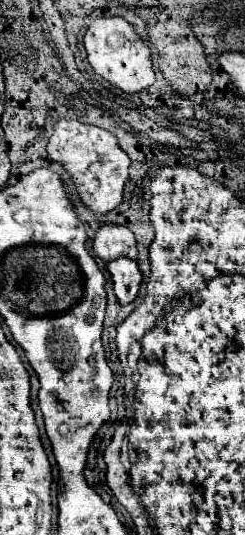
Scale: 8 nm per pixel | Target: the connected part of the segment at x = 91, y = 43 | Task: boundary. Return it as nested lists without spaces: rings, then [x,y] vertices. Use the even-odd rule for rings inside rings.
[[[120,16],[112,18],[98,18],[94,20],[86,34],[84,34],[84,48],[88,52],[90,66],[106,80],[110,80],[112,86],[124,90],[124,92],[140,92],[154,84],[154,64],[152,64],[152,50],[148,42],[138,34],[134,24]]]

